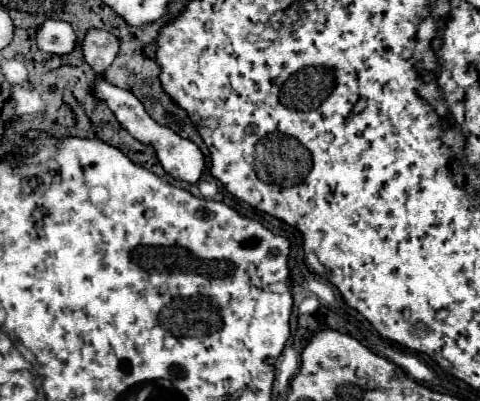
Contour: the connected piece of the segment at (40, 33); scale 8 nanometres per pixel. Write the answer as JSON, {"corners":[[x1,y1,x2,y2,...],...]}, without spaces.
{"corners":[[47,19,37,29,35,41,43,53,71,53,75,47,73,29,61,25,59,19]]}

